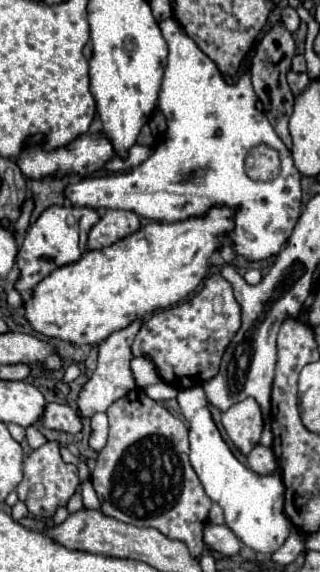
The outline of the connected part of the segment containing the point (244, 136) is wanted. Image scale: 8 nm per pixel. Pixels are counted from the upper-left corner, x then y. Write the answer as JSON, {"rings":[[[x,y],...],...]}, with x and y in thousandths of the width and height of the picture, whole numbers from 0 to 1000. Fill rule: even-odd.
{"rings":[[[538,31],[506,35],[494,45],[531,87],[494,171],[494,192],[519,206],[513,248],[413,301],[263,311],[206,329],[206,346],[225,360],[300,367],[381,364],[494,388],[631,378],[650,364],[706,357],[731,364],[738,399],[719,409],[719,427],[744,448],[769,455],[825,455],[869,444],[938,378],[938,301],[919,294],[900,259],[863,238],[825,196],[800,189],[806,168],[788,157],[781,126],[756,126],[738,147],[713,147],[675,112]],[[806,252],[869,259],[888,280],[869,311],[838,318],[775,311],[763,276],[775,262]]]}

